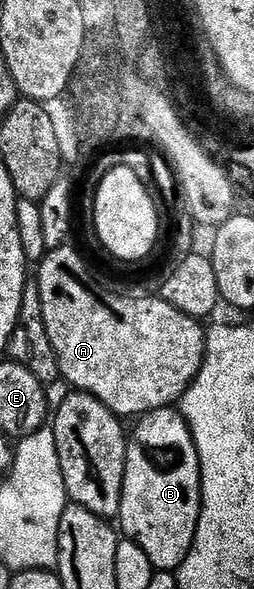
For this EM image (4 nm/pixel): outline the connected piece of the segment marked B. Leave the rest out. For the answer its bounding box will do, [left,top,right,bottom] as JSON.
[117,408,202,570]

